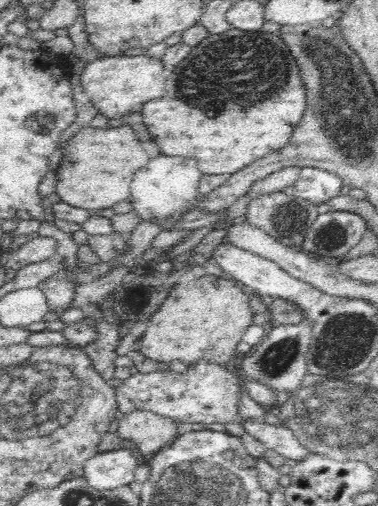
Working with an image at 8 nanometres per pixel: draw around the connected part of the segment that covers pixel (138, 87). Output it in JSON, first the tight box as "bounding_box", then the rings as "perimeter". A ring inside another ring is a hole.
{"bounding_box":[81,56,164,119],"perimeter":[[[108,56],[87,63],[81,74],[83,92],[93,106],[108,119],[118,119],[128,112],[141,110],[148,100],[164,96],[164,66],[161,59],[149,56]]]}

